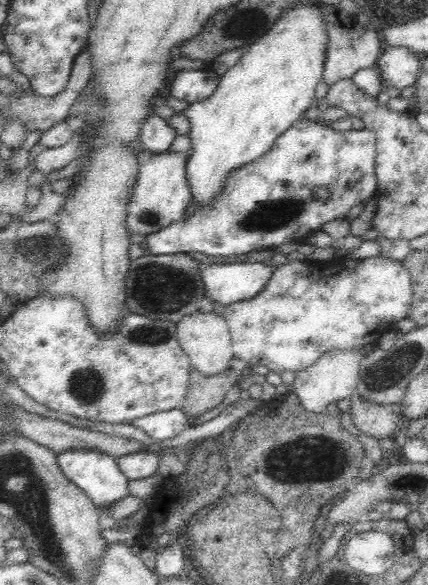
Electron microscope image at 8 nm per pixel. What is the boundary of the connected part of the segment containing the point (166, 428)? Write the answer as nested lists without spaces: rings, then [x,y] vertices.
[[[178,409],[158,411],[140,419],[134,419],[131,425],[146,432],[155,442],[160,443],[165,439],[174,438],[188,427],[188,418]]]

